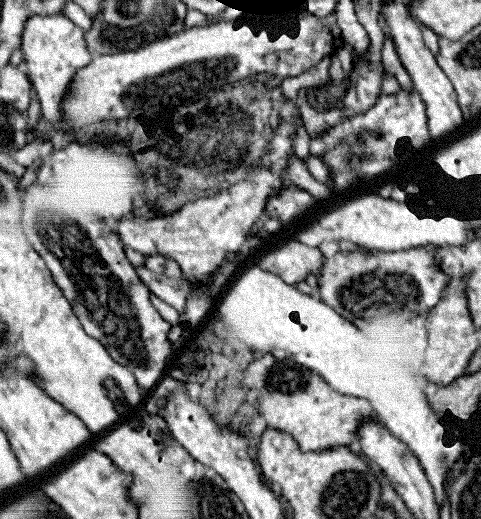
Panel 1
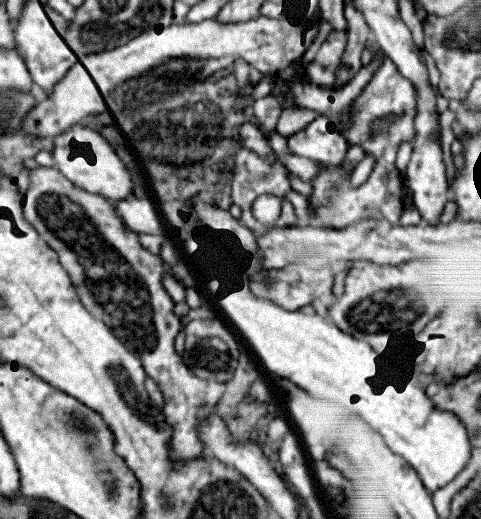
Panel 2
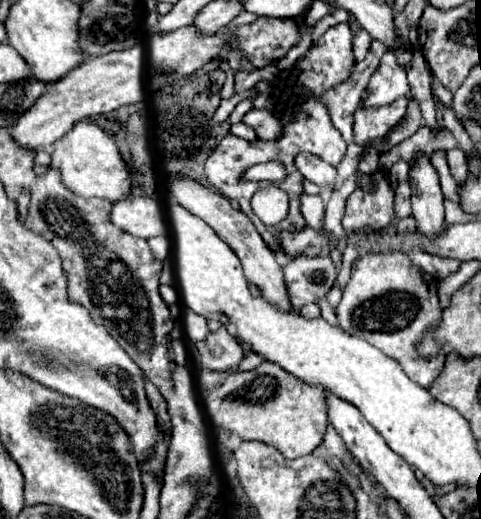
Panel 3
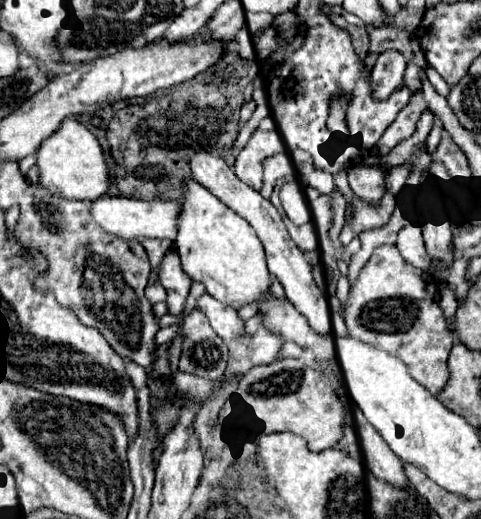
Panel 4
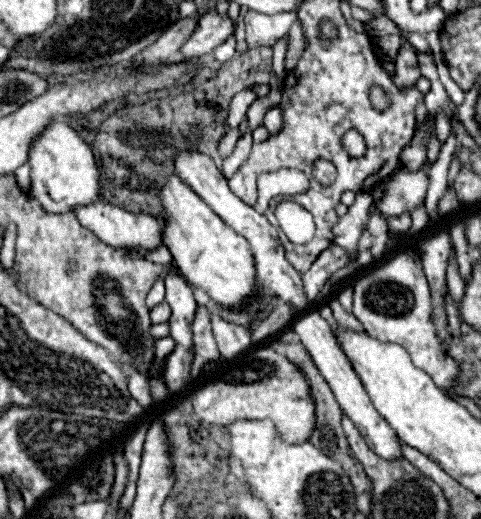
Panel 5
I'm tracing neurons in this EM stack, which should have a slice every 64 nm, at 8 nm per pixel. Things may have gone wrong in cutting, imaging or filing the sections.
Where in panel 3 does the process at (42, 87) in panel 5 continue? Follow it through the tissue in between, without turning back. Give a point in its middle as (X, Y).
(4, 99)

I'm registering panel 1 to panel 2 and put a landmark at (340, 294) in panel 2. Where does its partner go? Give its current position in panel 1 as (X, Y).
(337, 274)

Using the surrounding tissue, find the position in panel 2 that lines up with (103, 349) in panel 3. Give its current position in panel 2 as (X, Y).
(103, 344)

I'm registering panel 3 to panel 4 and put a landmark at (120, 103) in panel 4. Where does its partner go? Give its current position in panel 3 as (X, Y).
(133, 101)

